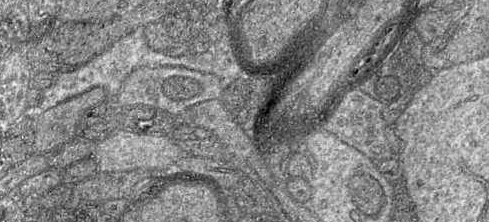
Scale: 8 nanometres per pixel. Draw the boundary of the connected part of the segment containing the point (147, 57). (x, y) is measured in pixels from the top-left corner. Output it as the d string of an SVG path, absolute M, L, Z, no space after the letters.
M137 28L81 67L59 72L56 81L49 88L43 90L43 100L40 105L27 107L25 115L37 117L49 108L88 92L95 87L104 88L108 93L108 99L115 99L127 77L136 69L142 67L185 67L198 72L212 73L214 67L212 49L201 55L187 53L183 56L171 57L164 52L158 52L150 48L144 36L144 28Z

